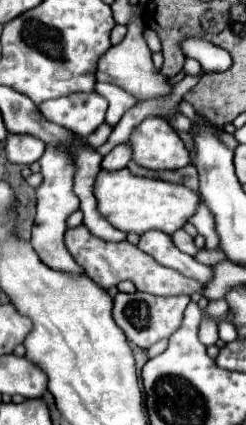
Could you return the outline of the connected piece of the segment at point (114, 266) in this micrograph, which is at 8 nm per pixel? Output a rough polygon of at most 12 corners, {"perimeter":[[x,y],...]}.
{"perimeter":[[84,224],[64,242],[106,290],[190,296],[202,282],[158,264],[128,240],[106,242]]}

